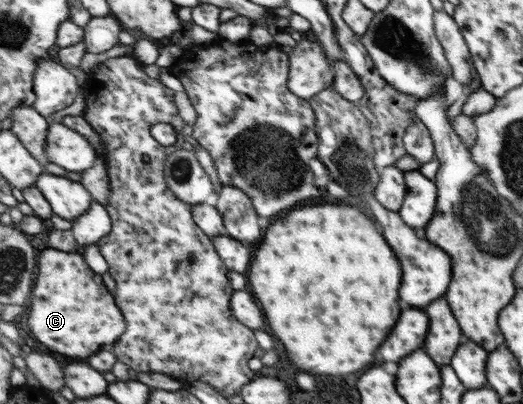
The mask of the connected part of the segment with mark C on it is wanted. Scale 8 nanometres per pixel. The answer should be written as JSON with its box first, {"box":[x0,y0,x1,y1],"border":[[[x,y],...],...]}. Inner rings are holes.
{"box":[28,246,126,358],"border":[[[50,246],[41,254],[40,276],[34,286],[32,312],[28,318],[30,330],[34,326],[34,336],[54,352],[80,358],[88,358],[104,346],[120,340],[126,332],[124,314],[102,276],[86,264],[85,256],[60,252]]]}

